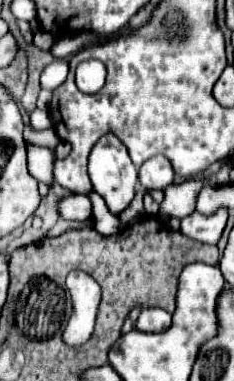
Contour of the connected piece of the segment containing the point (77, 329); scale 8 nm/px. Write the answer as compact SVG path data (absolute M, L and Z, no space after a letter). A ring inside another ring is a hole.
M71 271L67 275L67 289L71 293L73 313L63 331L63 341L67 345L83 345L93 335L101 287L91 275L83 271Z

